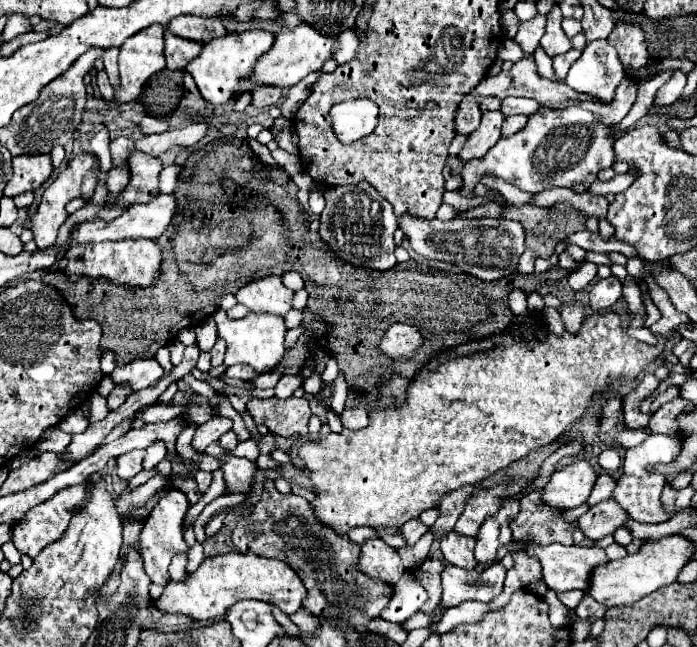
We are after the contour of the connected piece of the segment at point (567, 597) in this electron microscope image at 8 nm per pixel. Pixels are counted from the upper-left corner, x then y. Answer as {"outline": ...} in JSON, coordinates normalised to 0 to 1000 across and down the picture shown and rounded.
{"outline":[[[819,912],[819,915],[808,915],[808,918],[799,918],[802,921],[802,927],[819,943],[819,940],[825,940],[828,934],[831,934],[831,927],[836,924],[836,915],[831,915],[831,912]]]}

